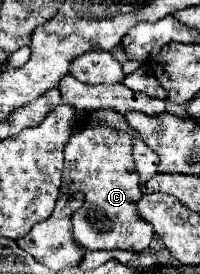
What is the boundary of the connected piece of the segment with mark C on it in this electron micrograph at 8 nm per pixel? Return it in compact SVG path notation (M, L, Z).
M91 122L85 130L73 134L65 146L65 170L63 170L65 184L61 192L83 192L85 202L73 214L73 238L85 250L129 250L141 254L149 248L153 238L153 228L137 214L137 200L141 198L139 190L139 176L133 164L133 136L127 132L113 130L105 122Z

